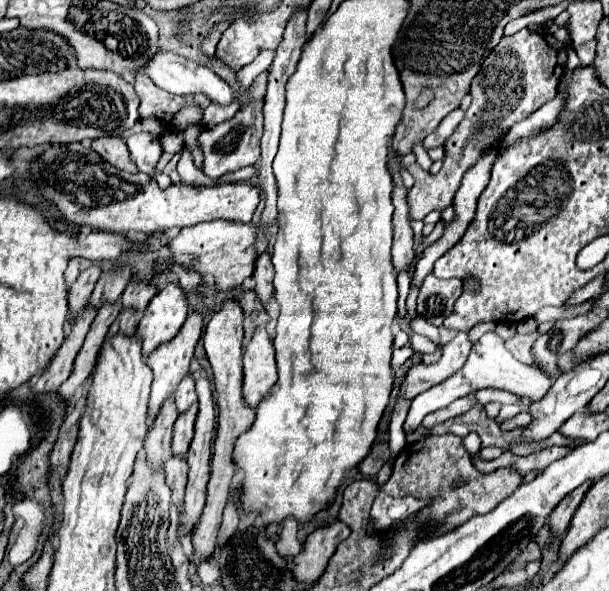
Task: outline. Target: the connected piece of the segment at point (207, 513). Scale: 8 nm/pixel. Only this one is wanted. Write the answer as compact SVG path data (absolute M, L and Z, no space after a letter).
M233 300L223 302L221 310L215 312L213 318L209 320L203 340L205 340L205 350L207 350L207 356L209 356L209 362L213 368L213 382L215 382L215 392L217 392L217 436L213 442L213 462L211 462L211 480L209 480L209 488L207 488L207 504L205 504L205 510L201 514L197 528L191 532L193 554L189 556L189 560L195 566L199 566L201 560L209 560L215 552L215 538L217 538L217 532L221 526L221 514L223 514L223 508L229 498L231 476L235 474L233 446L235 446L235 440L243 432L247 432L255 420L255 410L249 408L249 404L245 404L245 400L241 396L243 312L237 302L233 302Z

